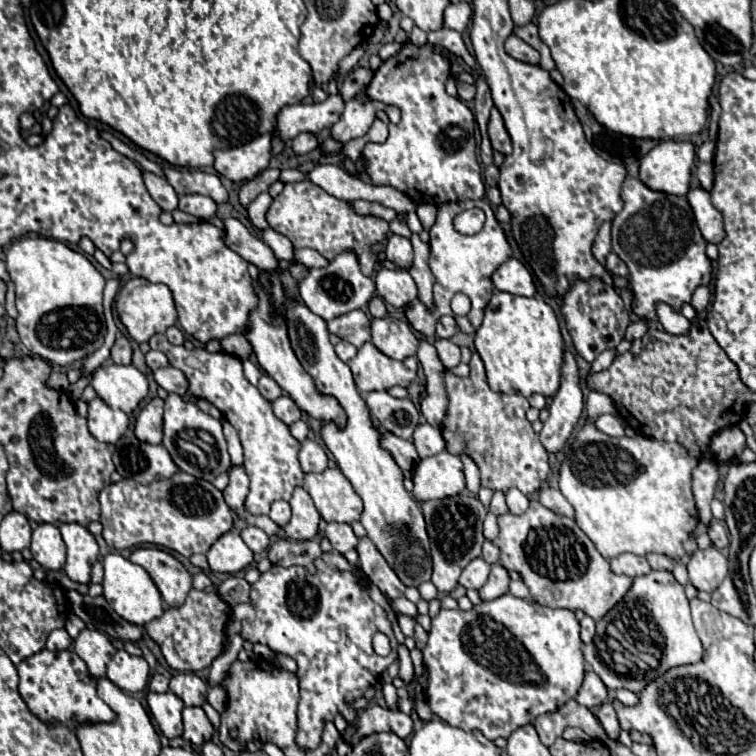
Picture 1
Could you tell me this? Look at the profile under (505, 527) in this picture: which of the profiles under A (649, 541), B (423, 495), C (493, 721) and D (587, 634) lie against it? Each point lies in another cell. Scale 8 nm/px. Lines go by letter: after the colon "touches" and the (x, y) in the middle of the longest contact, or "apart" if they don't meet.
A: touches (590, 540)
B: apart
C: touches (554, 608)
D: touches (590, 617)

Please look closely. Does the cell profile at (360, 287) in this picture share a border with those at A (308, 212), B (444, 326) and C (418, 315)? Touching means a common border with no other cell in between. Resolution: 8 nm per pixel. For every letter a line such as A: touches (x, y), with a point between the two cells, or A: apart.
A: touches (357, 260)
B: apart
C: apart

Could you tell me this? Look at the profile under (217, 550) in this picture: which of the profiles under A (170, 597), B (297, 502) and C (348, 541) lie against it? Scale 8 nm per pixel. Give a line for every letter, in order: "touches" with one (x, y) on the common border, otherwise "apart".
A: apart
B: apart
C: apart

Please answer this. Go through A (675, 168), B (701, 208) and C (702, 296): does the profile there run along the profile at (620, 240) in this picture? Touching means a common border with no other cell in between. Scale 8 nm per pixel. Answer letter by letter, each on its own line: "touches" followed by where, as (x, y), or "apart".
A: touches (658, 190)
B: touches (695, 221)
C: touches (696, 288)

